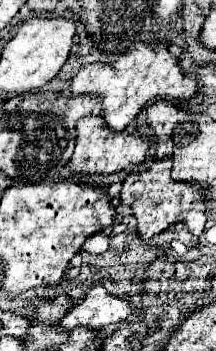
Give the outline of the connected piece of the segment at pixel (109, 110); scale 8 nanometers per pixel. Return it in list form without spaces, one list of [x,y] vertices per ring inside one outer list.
[[[138,42],[130,50],[118,56],[114,64],[86,64],[80,68],[80,72],[72,78],[72,94],[100,94],[102,96],[102,116],[106,118],[108,126],[112,130],[124,130],[138,112],[154,98],[164,96],[164,100],[190,100],[200,84],[194,82],[194,78],[188,78],[184,70],[180,68],[180,62],[170,54],[166,42]]]

